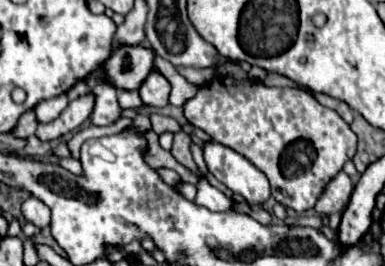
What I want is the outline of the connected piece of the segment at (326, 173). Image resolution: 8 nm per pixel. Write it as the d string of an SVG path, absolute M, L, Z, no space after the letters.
M218 76L200 86L196 96L184 102L184 116L192 126L210 134L218 144L228 146L230 150L248 158L266 174L274 200L296 212L314 208L324 184L334 178L342 170L344 162L352 160L356 154L356 134L350 130L350 126L334 110L322 106L312 94L298 88L270 88L252 80Z

